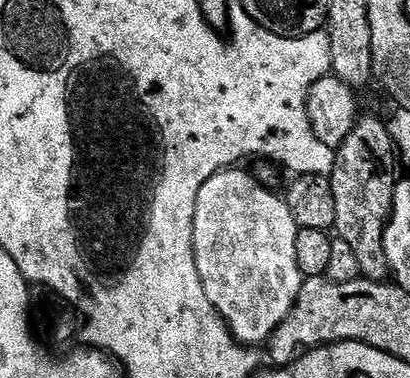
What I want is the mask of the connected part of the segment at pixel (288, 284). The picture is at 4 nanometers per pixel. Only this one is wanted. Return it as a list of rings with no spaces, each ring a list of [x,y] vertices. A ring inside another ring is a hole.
[[[232,167],[222,169],[217,175],[213,175],[197,191],[197,201],[195,203],[195,214],[193,215],[192,237],[193,251],[195,252],[195,262],[197,263],[197,275],[201,275],[201,287],[205,287],[205,295],[209,295],[209,303],[213,303],[219,318],[227,325],[227,330],[235,337],[236,341],[244,347],[259,347],[266,342],[272,331],[277,328],[289,315],[289,311],[295,305],[297,295],[301,291],[305,280],[303,272],[297,267],[297,235],[299,234],[299,224],[293,219],[289,211],[286,200],[275,193],[270,193],[270,188],[261,184],[254,176],[251,177],[243,170],[243,167]]]

